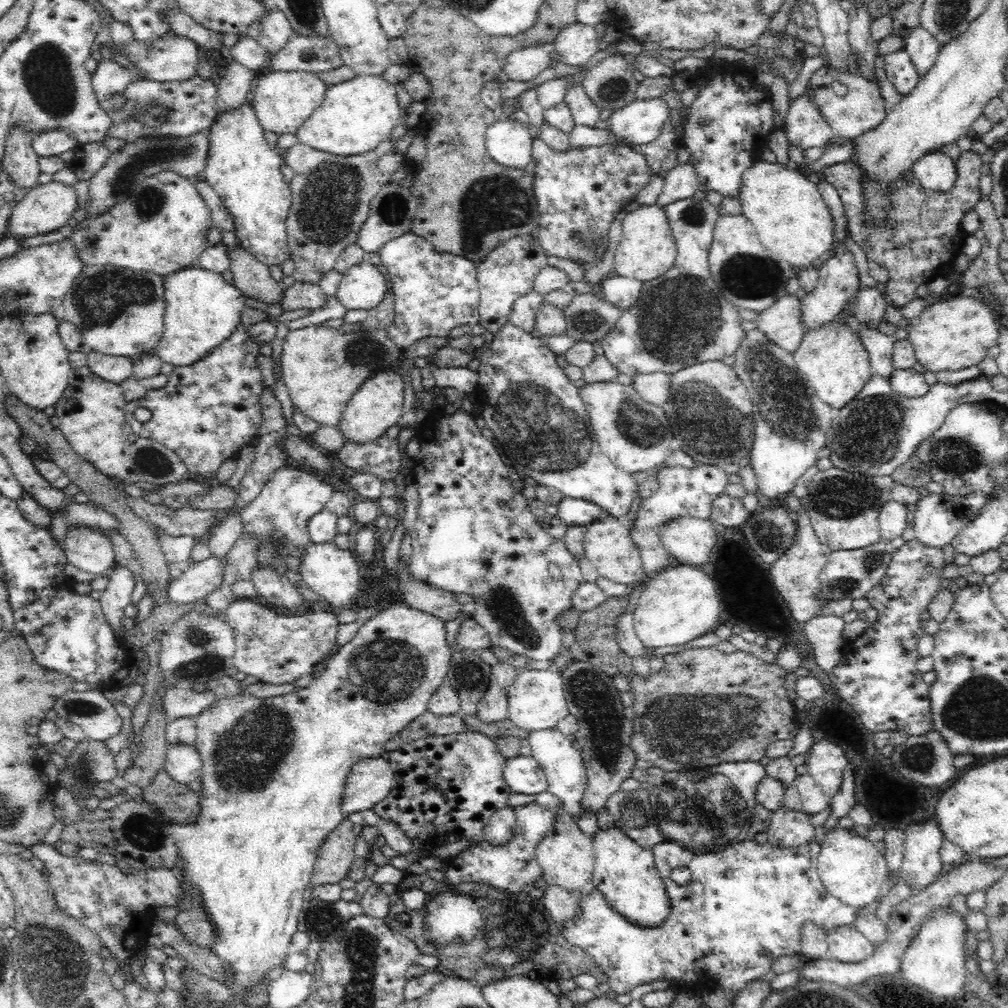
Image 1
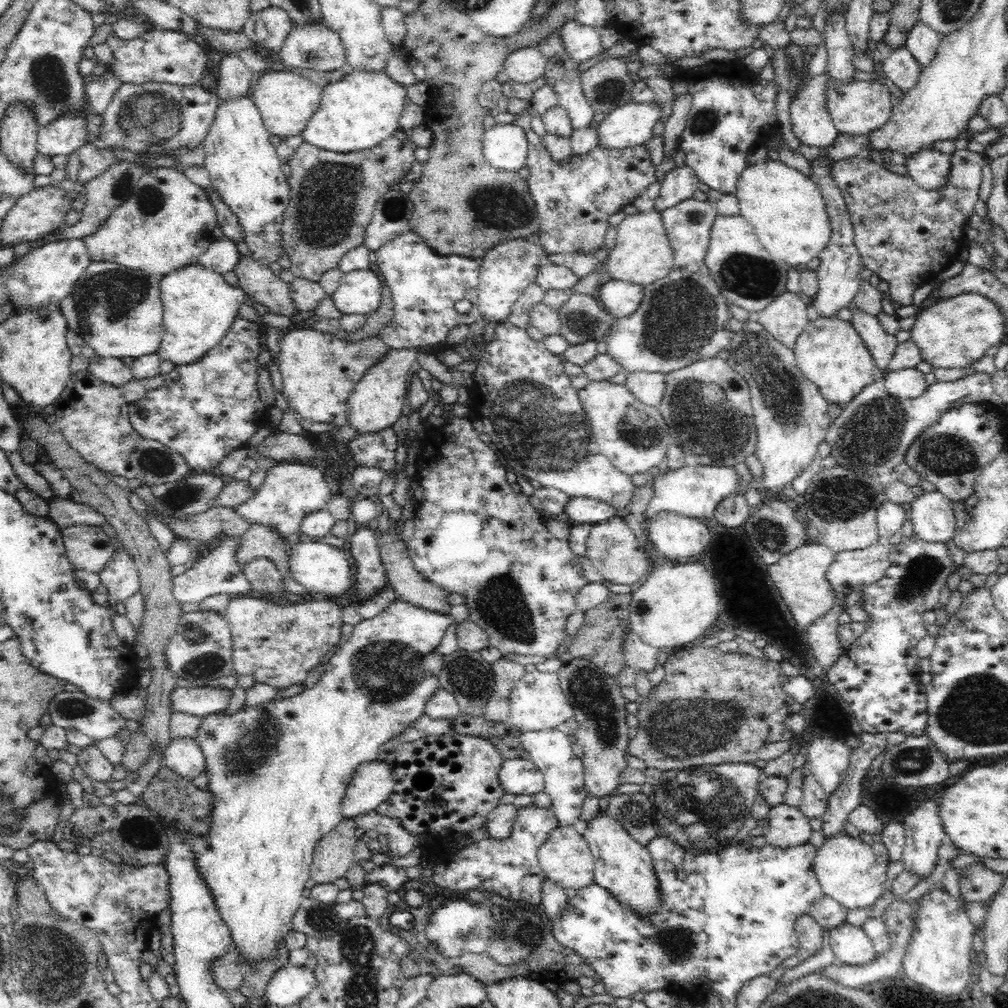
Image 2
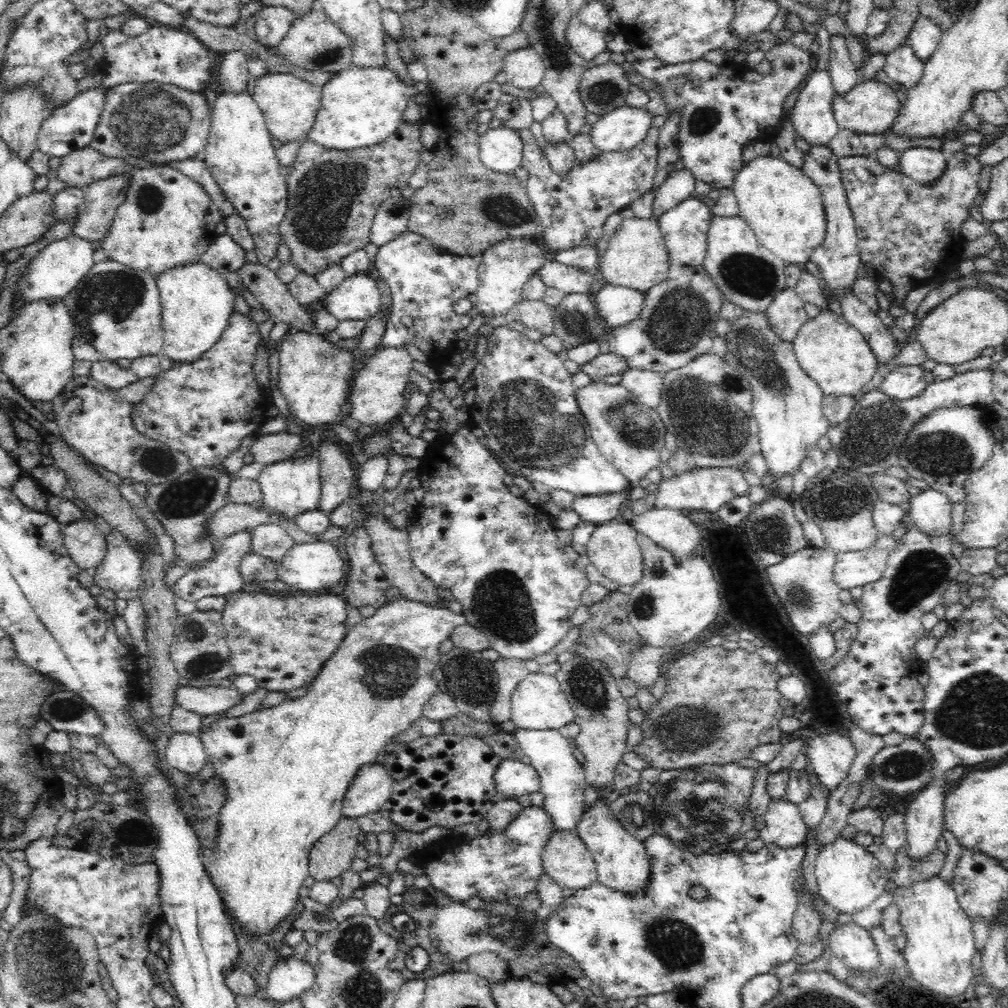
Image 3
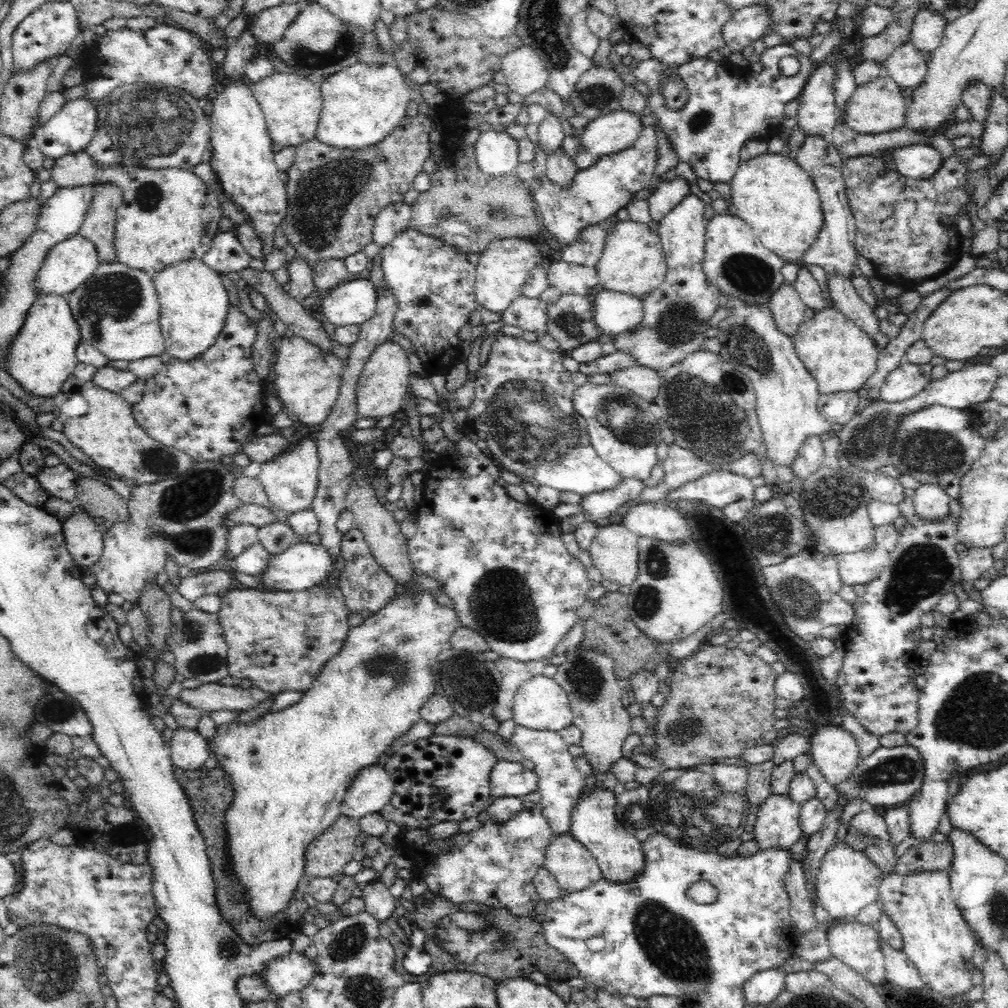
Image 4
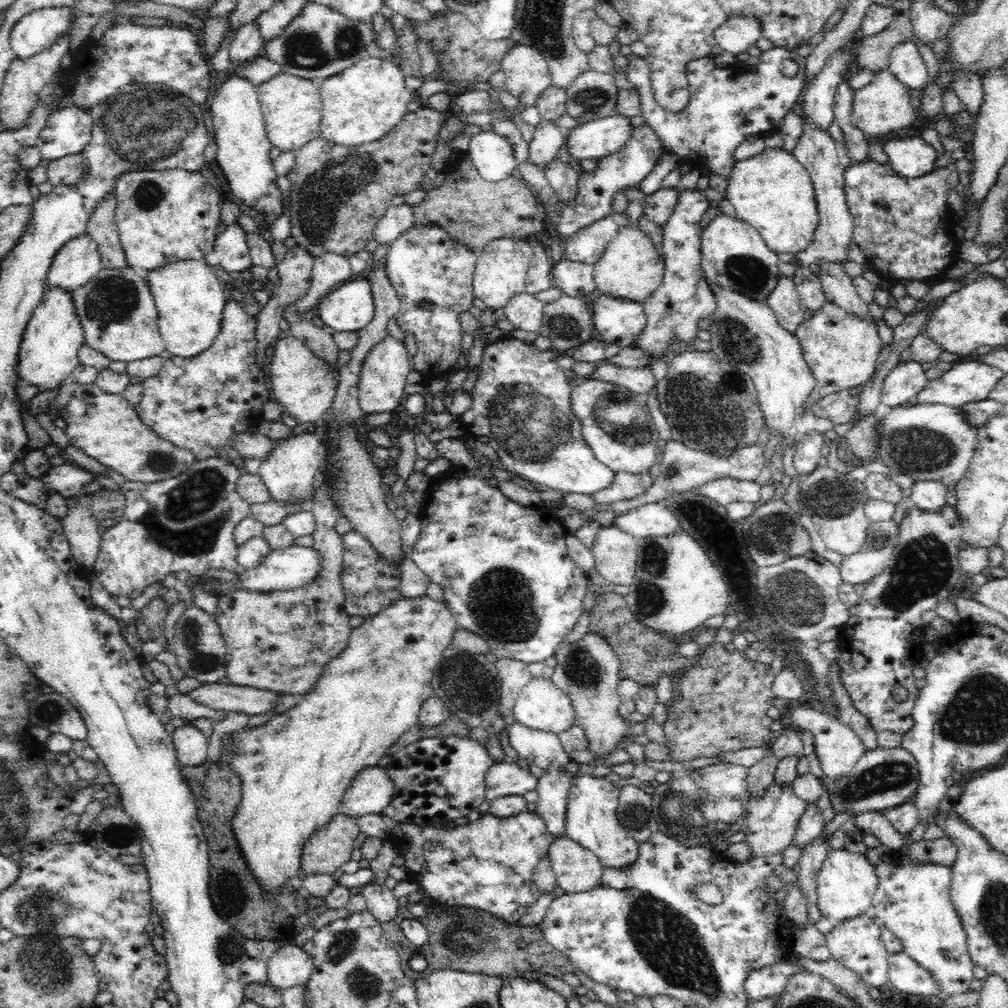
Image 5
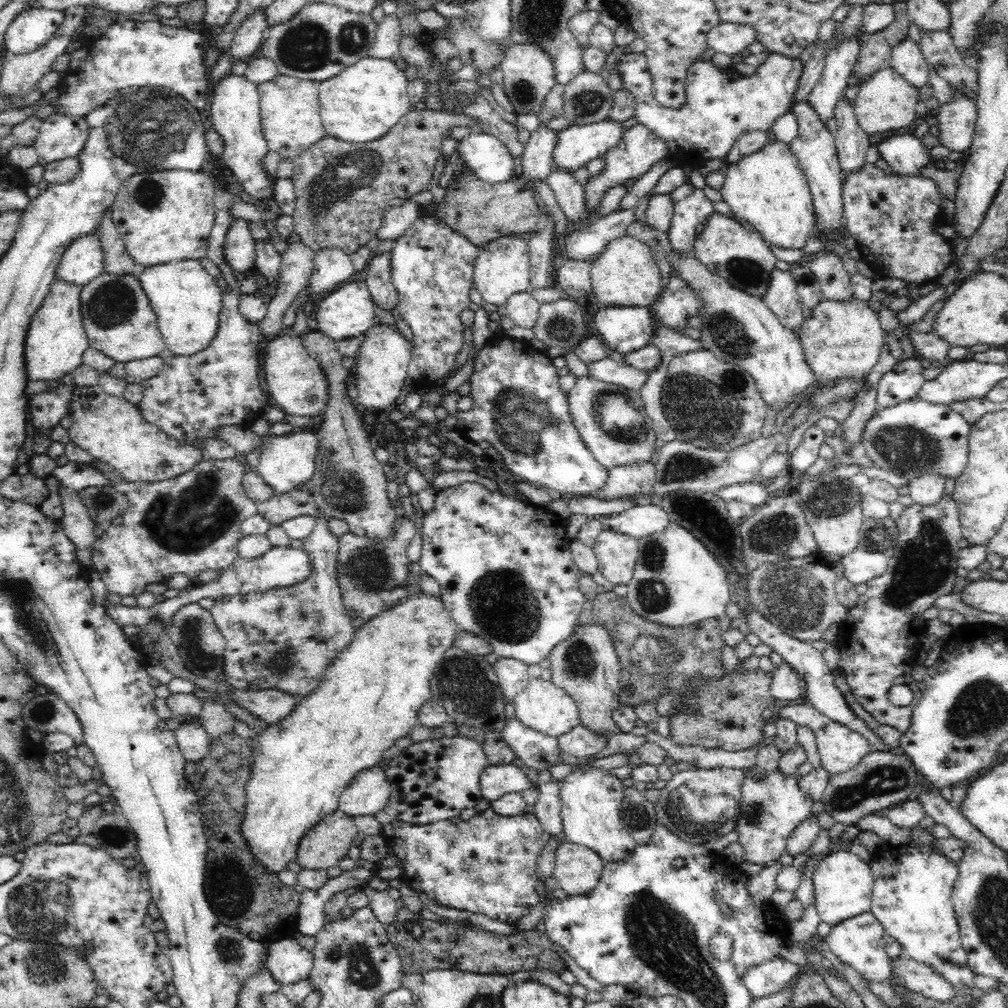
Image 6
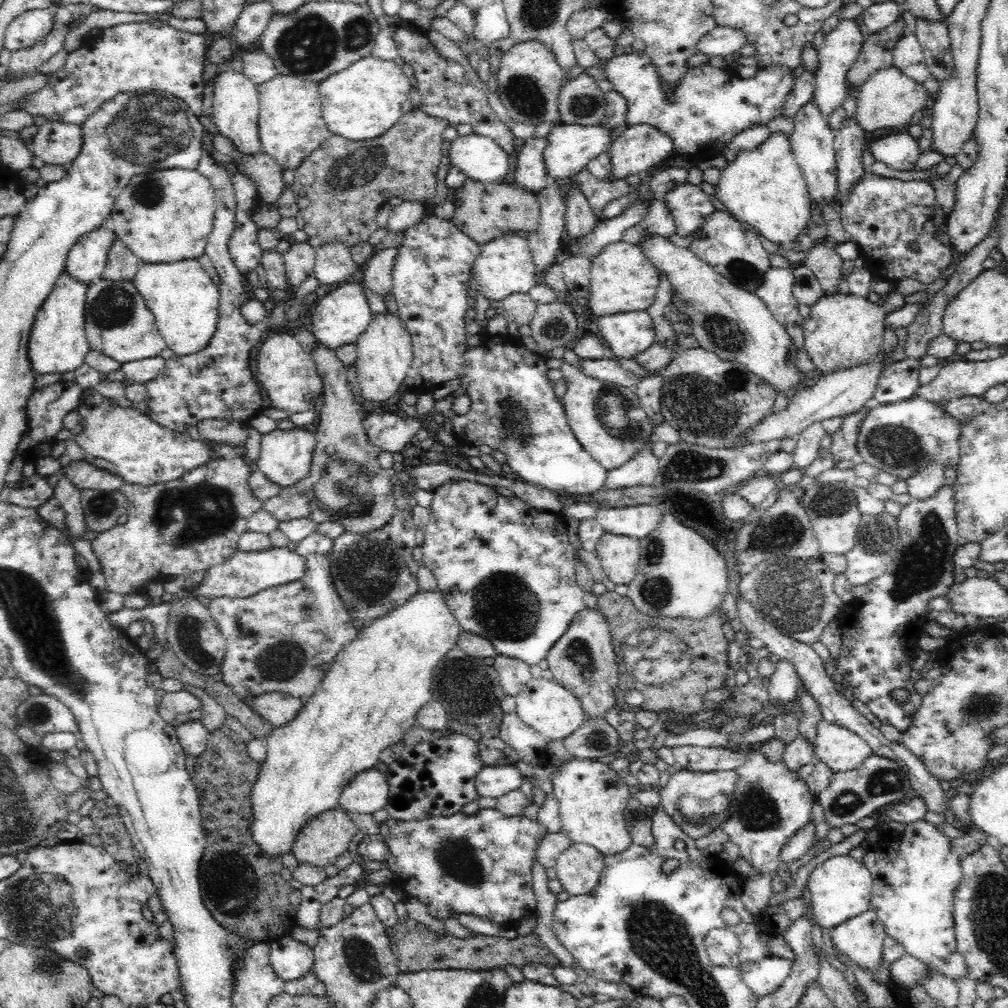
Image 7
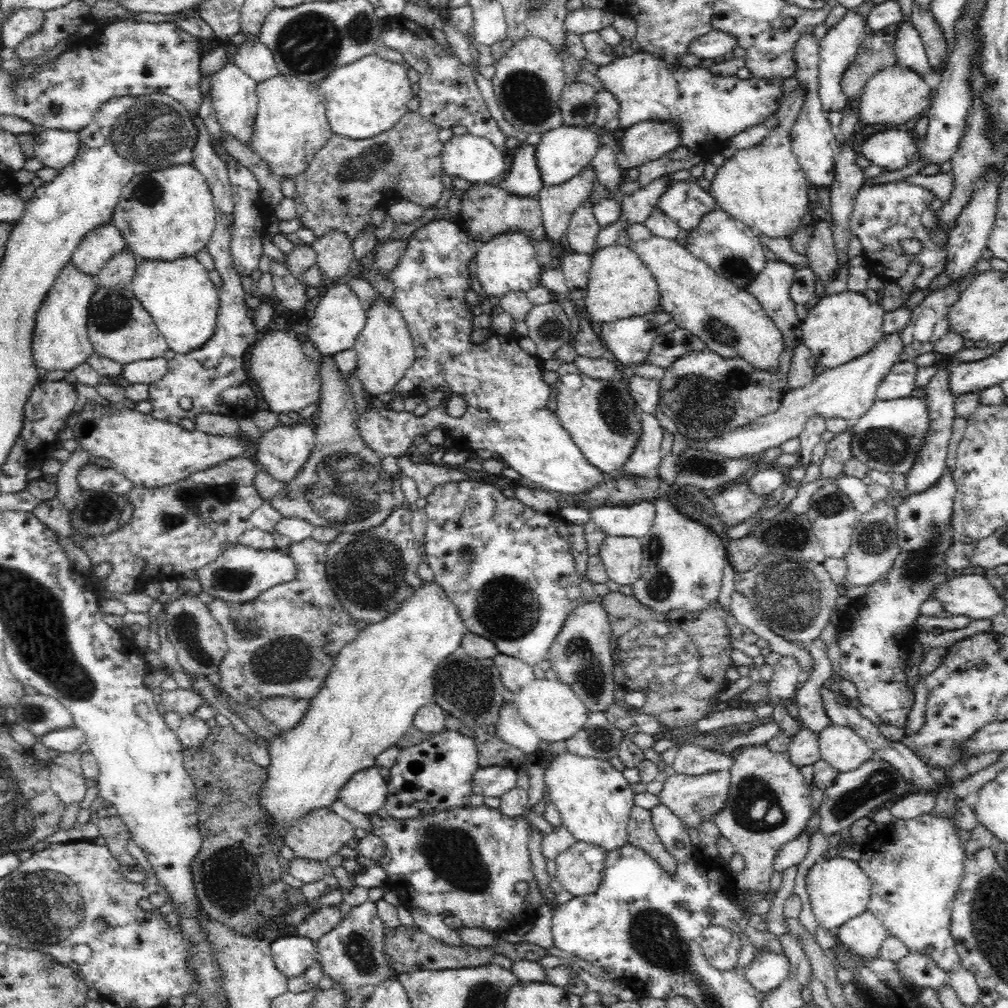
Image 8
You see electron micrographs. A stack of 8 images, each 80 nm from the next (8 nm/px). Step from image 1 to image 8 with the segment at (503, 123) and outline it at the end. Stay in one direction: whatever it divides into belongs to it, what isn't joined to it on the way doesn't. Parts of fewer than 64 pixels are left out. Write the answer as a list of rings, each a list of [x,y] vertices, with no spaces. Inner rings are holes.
[[[470,133],[463,135],[453,135],[453,137],[444,142],[442,148],[442,170],[448,176],[458,176],[468,182],[494,184],[496,180],[502,178],[507,172],[509,163],[509,153],[501,151],[492,141]]]

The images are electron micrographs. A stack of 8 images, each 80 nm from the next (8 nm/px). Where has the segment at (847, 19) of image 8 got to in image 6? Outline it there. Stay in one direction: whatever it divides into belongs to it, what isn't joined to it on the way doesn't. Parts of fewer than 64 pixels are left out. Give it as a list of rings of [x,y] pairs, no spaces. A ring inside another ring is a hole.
[[[852,34],[850,38],[836,42],[834,48],[826,52],[822,75],[807,98],[807,103],[824,124],[833,117],[838,99],[848,88],[848,78],[853,73],[859,50],[858,35]]]

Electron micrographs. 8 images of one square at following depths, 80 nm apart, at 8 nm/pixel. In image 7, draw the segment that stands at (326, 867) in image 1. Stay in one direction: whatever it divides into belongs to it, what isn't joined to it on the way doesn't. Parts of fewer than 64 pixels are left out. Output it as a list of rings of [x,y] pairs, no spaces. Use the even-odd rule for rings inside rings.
[[[327,810],[308,820],[292,844],[292,853],[302,864],[328,866],[348,850],[348,844],[357,833],[357,826],[346,811]]]

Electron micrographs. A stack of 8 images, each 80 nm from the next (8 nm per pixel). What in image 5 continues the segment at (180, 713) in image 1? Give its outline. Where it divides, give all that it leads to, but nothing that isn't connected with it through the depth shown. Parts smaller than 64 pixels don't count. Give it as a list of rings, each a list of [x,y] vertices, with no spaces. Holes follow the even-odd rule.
[[[216,682],[204,683],[187,695],[218,712],[241,712],[252,716],[272,710],[280,694]]]

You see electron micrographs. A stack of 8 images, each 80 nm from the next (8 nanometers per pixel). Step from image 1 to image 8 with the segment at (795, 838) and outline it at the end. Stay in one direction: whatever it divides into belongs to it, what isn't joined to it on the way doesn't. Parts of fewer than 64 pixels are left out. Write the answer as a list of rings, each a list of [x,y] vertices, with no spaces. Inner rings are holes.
[[[765,744],[740,747],[734,753],[730,772],[726,804],[720,812],[712,814],[710,820],[714,821],[722,836],[735,844],[737,853],[745,861],[745,868],[733,873],[737,889],[768,893],[777,852],[806,830],[808,818],[812,816],[812,785],[804,782],[800,767],[789,761],[786,752],[772,752]]]

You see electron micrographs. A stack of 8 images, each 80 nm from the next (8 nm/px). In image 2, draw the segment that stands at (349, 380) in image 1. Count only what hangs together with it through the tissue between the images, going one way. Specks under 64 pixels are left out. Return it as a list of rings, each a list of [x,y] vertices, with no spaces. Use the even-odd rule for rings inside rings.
[[[291,327],[279,340],[279,370],[282,374],[283,395],[300,419],[313,420],[336,427],[346,426],[347,402],[354,386],[364,372],[380,362],[390,347],[374,335],[346,341],[329,332],[320,332],[314,327]]]

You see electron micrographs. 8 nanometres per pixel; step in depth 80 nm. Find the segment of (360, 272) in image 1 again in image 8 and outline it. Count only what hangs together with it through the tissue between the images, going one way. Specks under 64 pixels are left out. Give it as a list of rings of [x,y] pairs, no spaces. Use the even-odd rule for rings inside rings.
[[[337,281],[323,291],[316,309],[308,316],[308,332],[306,338],[310,339],[322,355],[333,357],[339,352],[352,348],[360,331],[364,328],[368,315],[367,307],[360,297],[348,287],[348,283]]]

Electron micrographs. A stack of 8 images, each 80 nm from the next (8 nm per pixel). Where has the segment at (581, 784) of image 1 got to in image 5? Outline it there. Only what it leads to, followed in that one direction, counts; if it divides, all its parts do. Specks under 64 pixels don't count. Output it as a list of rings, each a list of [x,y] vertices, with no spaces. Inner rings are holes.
[[[519,722],[509,726],[508,730],[510,744],[518,752],[519,757],[526,760],[528,764],[536,764],[536,766],[544,770],[537,784],[539,796],[536,802],[536,813],[546,823],[548,832],[552,833],[555,837],[564,835],[568,794],[570,794],[570,788],[572,788],[572,780],[577,776],[577,774],[564,771],[563,766],[566,766],[571,761],[568,752],[562,746],[560,737],[551,732],[532,730],[532,728],[528,728]]]

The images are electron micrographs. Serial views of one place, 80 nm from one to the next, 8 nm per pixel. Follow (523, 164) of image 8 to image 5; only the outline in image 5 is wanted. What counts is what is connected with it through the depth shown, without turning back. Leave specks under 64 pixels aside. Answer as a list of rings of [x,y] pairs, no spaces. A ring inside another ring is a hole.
[[[543,120],[536,127],[532,142],[529,142],[527,162],[545,167],[558,156],[564,140],[565,131],[556,125],[556,120]]]

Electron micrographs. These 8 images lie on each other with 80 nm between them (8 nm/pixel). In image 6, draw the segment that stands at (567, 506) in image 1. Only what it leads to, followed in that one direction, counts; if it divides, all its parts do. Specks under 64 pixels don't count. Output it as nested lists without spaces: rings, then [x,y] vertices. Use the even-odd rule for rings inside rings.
[[[655,462],[615,467],[609,470],[609,476],[603,488],[595,492],[602,500],[626,499],[626,496],[648,494],[655,484],[657,473]]]

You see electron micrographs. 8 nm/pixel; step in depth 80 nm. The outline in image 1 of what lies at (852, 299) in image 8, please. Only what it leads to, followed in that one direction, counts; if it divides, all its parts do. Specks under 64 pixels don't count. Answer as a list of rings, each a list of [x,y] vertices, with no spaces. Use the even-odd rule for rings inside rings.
[[[828,322],[816,330],[807,331],[793,357],[799,372],[809,380],[816,396],[833,410],[843,408],[855,400],[874,373],[861,338],[843,324]]]

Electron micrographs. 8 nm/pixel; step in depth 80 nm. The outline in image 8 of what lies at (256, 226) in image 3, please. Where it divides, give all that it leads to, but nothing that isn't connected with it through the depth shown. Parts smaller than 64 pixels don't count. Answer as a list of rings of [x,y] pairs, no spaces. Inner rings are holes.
[[[224,64],[219,72],[211,76],[210,97],[212,97],[216,118],[224,133],[245,145],[252,138],[252,132],[254,132],[254,120],[258,106],[256,88],[257,82],[234,64]]]

